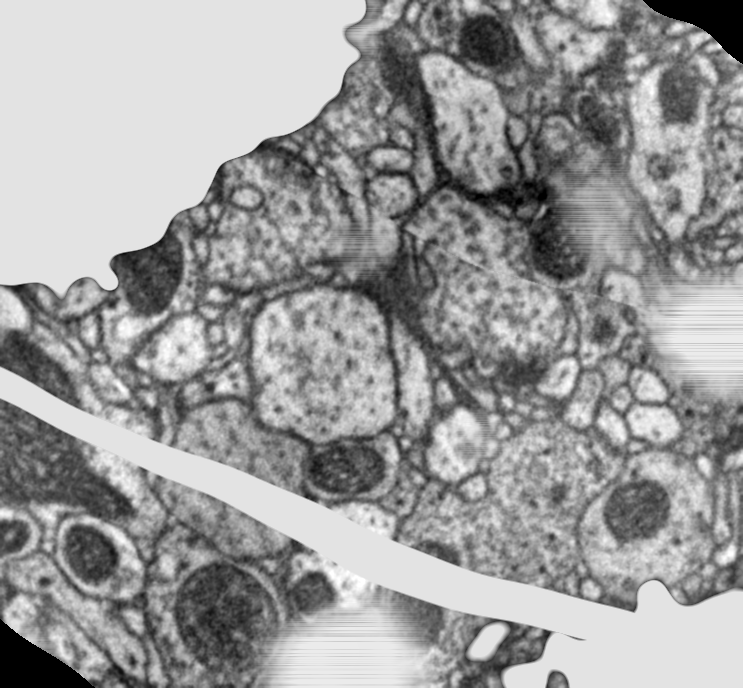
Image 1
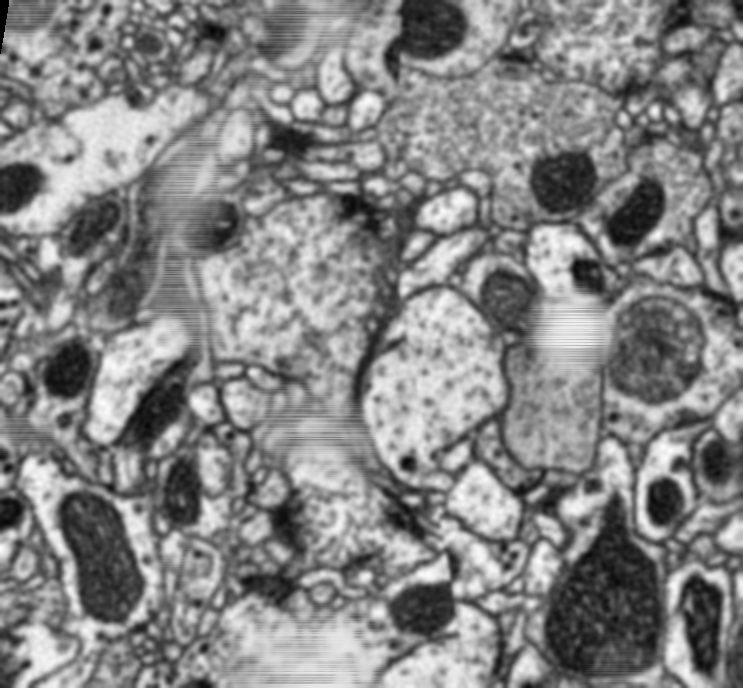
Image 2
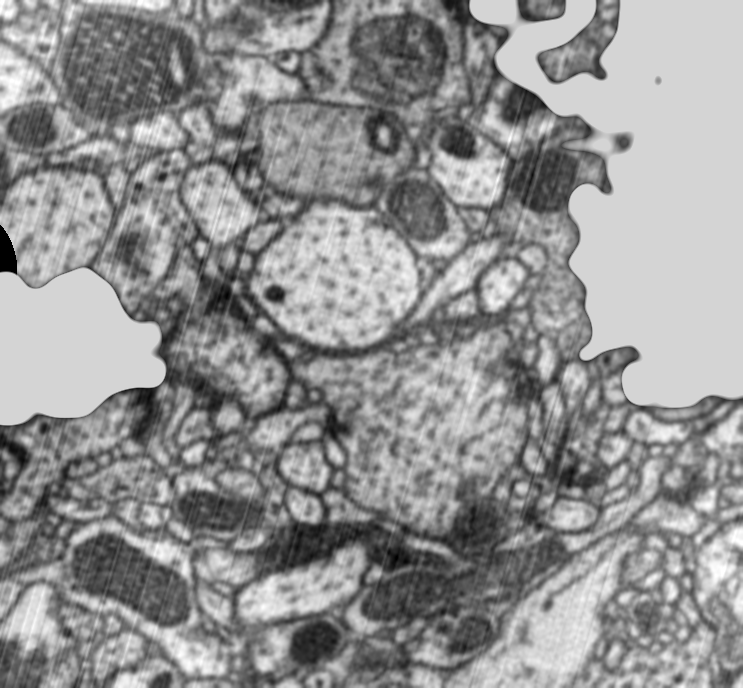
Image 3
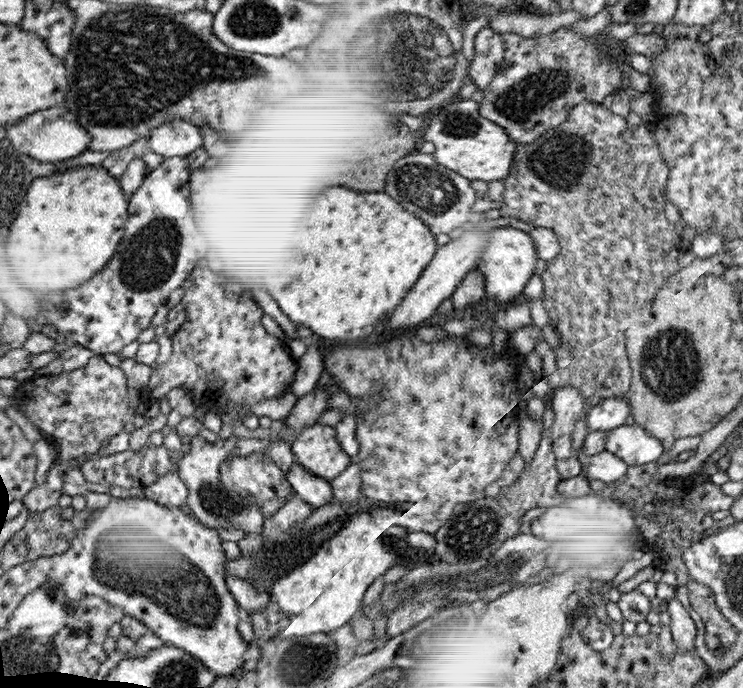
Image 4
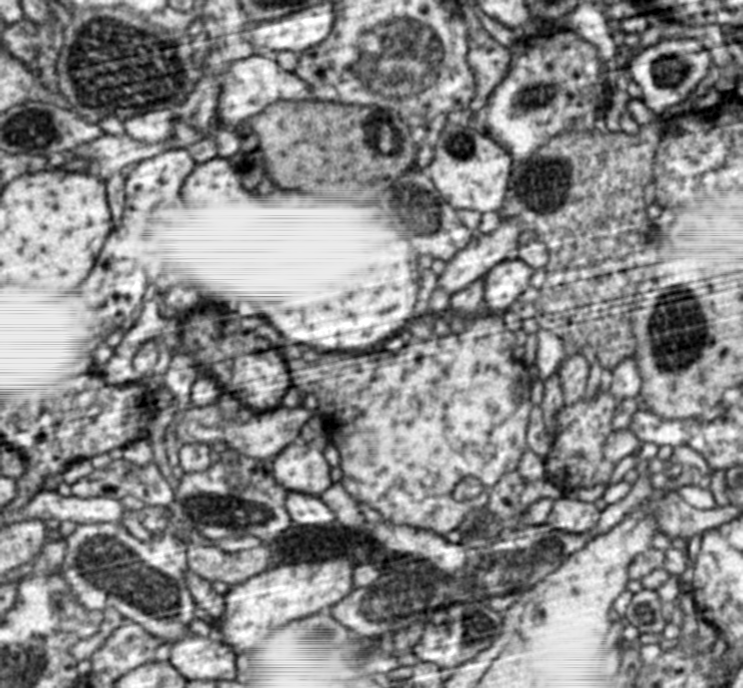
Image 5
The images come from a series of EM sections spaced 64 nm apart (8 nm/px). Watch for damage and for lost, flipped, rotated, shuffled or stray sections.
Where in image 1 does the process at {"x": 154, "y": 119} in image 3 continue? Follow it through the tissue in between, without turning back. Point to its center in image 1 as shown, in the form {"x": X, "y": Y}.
{"x": 112, "y": 388}

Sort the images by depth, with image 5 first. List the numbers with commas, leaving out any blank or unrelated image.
5, 3, 2, 4, 1

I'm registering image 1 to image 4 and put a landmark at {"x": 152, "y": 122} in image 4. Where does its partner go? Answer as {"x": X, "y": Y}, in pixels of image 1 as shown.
{"x": 75, "y": 382}

